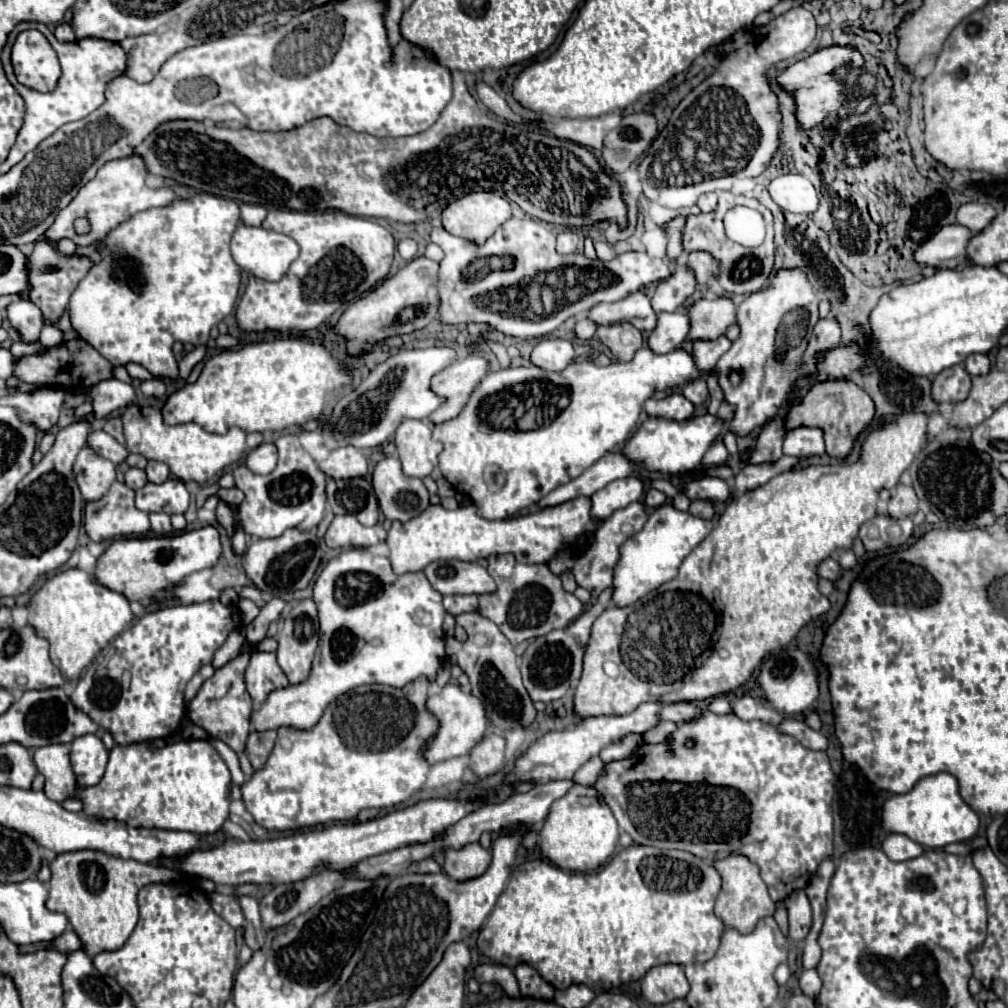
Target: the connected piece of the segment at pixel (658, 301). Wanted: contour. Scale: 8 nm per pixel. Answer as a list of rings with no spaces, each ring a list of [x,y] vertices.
[[[674,263],[674,273],[666,281],[660,281],[656,287],[656,293],[652,297],[652,309],[656,313],[674,313],[688,301],[694,291],[696,281],[690,269],[686,269],[686,265],[682,263]]]

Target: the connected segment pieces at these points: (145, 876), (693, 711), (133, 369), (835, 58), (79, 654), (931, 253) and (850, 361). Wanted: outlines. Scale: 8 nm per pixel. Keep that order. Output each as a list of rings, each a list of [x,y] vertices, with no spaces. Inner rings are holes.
[[[102,851],[62,853],[50,863],[50,869],[52,879],[46,907],[68,917],[82,941],[82,951],[90,957],[102,951],[118,951],[126,943],[138,921],[136,895],[144,885],[170,883],[176,877],[176,871],[172,869],[158,869],[132,859],[110,857]]]
[[[666,703],[660,709],[660,719],[674,721],[674,723],[684,723],[690,719],[696,719],[702,713],[702,709],[694,707],[692,703]]]
[[[128,363],[128,365],[126,365],[126,371],[128,371],[128,375],[130,375],[132,379],[140,379],[140,381],[144,381],[144,379],[154,379],[154,375],[152,375],[148,369],[144,369],[142,365],[136,365],[136,363]]]
[[[830,45],[824,49],[814,51],[812,55],[796,61],[794,65],[786,67],[780,71],[780,75],[776,77],[776,83],[788,93],[792,95],[796,109],[796,121],[798,127],[802,131],[810,131],[818,125],[824,125],[830,117],[838,115],[840,111],[840,101],[842,101],[842,93],[846,89],[846,83],[840,79],[838,69],[840,67],[852,67],[852,69],[860,69],[864,65],[864,57],[862,53],[854,47],[854,45]]]
[[[76,567],[44,581],[28,603],[28,623],[36,629],[38,637],[50,643],[50,659],[68,679],[78,679],[96,653],[132,623],[132,617],[130,603],[122,593],[100,585],[94,575]]]
[[[962,225],[942,227],[932,239],[920,245],[912,259],[920,265],[930,265],[936,269],[956,269],[964,267],[966,261],[966,245],[974,233]]]
[[[836,347],[824,355],[824,363],[818,365],[818,375],[816,381],[824,379],[840,379],[844,377],[844,369],[850,369],[854,373],[860,371],[864,365],[866,355],[860,353],[860,347]]]

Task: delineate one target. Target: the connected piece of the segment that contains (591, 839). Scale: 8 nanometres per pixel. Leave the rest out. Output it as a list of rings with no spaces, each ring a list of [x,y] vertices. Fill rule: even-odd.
[[[574,785],[562,799],[554,801],[544,825],[538,833],[542,855],[564,871],[592,871],[600,867],[616,849],[618,843],[618,823],[594,789]]]

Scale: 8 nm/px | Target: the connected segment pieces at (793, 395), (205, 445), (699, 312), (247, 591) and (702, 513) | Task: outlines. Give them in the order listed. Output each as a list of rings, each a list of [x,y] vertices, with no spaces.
[[[790,385],[786,399],[782,401],[780,409],[776,411],[776,415],[762,427],[756,447],[750,455],[750,463],[764,463],[764,461],[776,461],[782,457],[782,439],[786,435],[786,415],[792,409],[792,399],[802,399],[802,387],[798,385]]]
[[[128,405],[120,417],[124,423],[124,437],[128,451],[140,453],[152,461],[166,463],[172,475],[184,483],[188,481],[206,483],[222,469],[240,461],[240,457],[246,453],[246,433],[238,427],[232,427],[224,435],[214,435],[204,431],[196,423],[166,425],[162,419],[162,411],[158,407],[138,407],[138,405]]]
[[[698,299],[688,307],[690,333],[686,341],[710,341],[724,335],[728,325],[736,323],[736,307],[730,299]]]
[[[244,585],[244,587],[240,589],[240,593],[238,593],[238,595],[240,595],[240,599],[244,599],[244,597],[252,599],[252,601],[254,601],[256,605],[260,605],[260,607],[266,603],[266,601],[262,599],[262,593],[260,593],[256,587],[250,587],[250,585]]]
[[[696,499],[690,503],[690,513],[694,517],[700,517],[700,519],[706,519],[710,521],[714,517],[714,507],[710,501],[702,501],[702,499]]]

